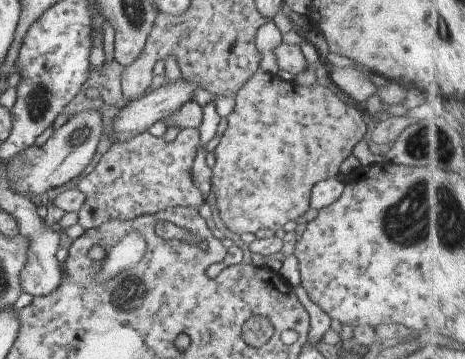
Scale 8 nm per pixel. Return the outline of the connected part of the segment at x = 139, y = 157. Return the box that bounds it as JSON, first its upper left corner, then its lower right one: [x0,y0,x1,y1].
[75,128,204,230]

